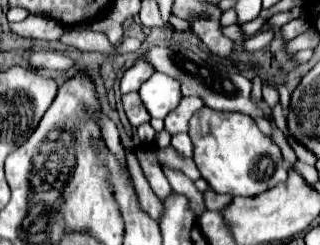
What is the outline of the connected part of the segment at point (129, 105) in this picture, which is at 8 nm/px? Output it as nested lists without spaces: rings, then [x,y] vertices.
[[[127,93],[127,95],[123,95],[123,109],[125,109],[127,119],[129,119],[129,123],[131,123],[133,127],[139,127],[141,123],[149,123],[149,119],[151,119],[137,93]]]

